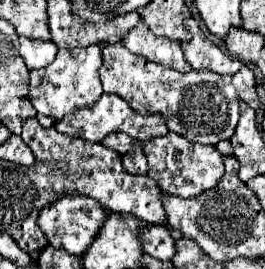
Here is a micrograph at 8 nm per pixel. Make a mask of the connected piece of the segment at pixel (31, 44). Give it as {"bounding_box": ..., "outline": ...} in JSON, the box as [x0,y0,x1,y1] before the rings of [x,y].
{"bounding_box":[20,36,58,70],"outline":[[[20,36],[20,56],[24,58],[24,64],[28,66],[28,70],[46,68],[56,58],[56,52],[58,52],[58,48],[50,40],[38,42],[38,40]]]}

